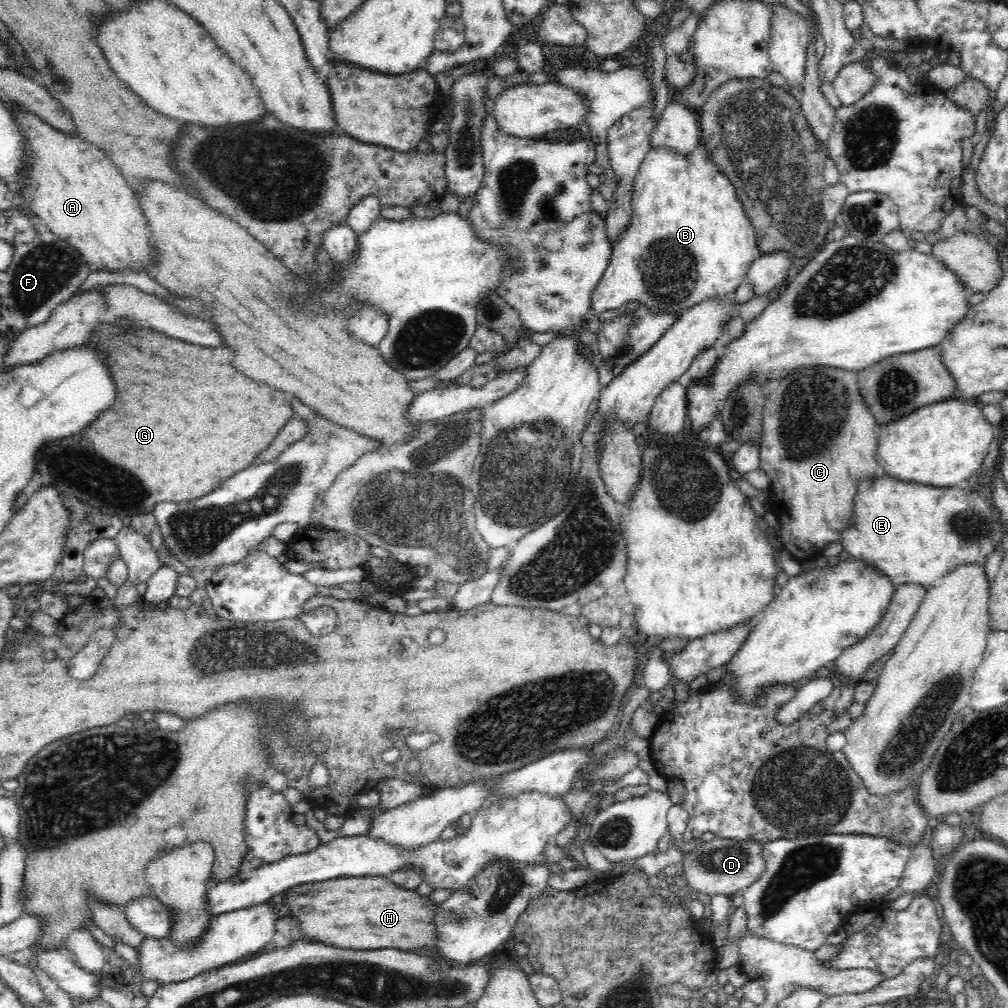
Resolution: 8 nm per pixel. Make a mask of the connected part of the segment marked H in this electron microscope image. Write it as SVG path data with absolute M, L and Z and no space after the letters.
M359 876L344 877L301 884L290 888L285 903L291 908L289 915L299 922L302 936L315 938L318 943L334 946L336 948L354 950L378 950L378 948L398 948L398 950L418 950L430 948L436 944L436 927L434 927L434 912L436 903L428 897L420 895L417 891L398 887L390 876Z

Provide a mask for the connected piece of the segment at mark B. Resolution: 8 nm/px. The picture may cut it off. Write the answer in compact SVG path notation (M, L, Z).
M699 144L694 154L686 154L686 156L676 154L664 148L650 149L643 159L636 174L635 183L633 184L630 224L628 224L625 232L615 241L615 246L611 248L612 254L610 254L608 266L604 274L602 274L598 286L596 286L594 292L591 294L590 312L596 316L600 312L604 312L604 310L614 310L632 301L638 301L652 312L657 312L658 314L681 315L684 311L696 306L700 302L704 302L704 300L710 300L710 298L724 300L725 297L732 296L736 292L736 288L744 282L744 279L747 278L750 265L755 260L752 253L757 247L754 227L745 213L743 204L738 200L734 185L710 161L707 151L702 144Z

